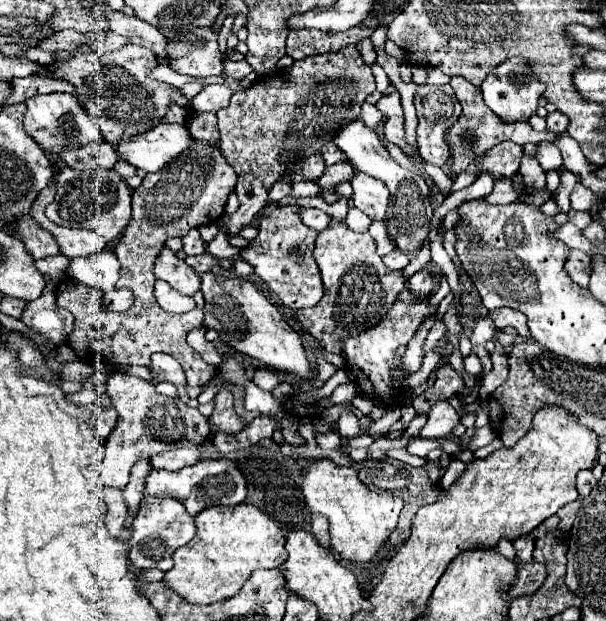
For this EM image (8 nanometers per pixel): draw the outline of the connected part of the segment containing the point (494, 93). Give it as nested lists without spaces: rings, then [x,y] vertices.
[[[511,57],[505,63],[497,67],[497,71],[491,71],[487,79],[481,83],[481,93],[487,103],[487,107],[503,117],[505,121],[523,121],[529,119],[537,111],[537,99],[541,97],[543,85],[537,81],[533,71],[529,71],[525,59]]]

